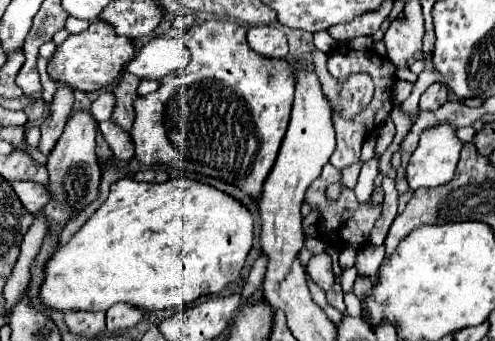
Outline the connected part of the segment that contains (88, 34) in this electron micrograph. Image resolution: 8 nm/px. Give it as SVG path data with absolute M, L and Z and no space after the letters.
M90 22L90 26L80 32L80 34L70 34L52 54L50 62L48 62L48 74L52 80L70 86L72 90L82 90L82 92L96 92L106 88L108 84L112 84L118 74L122 72L124 64L130 62L134 58L136 50L134 44L124 38L118 36L112 26L104 24L104 22Z

